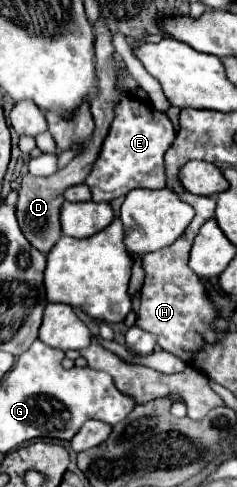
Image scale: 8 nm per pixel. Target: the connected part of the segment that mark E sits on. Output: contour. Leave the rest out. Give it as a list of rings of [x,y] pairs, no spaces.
[[[120,93],[120,101],[114,107],[114,119],[108,135],[104,137],[100,155],[96,157],[86,185],[92,191],[94,201],[114,201],[136,187],[164,189],[166,167],[164,153],[174,143],[176,131],[166,113],[156,111],[148,101],[134,97],[132,93]]]

